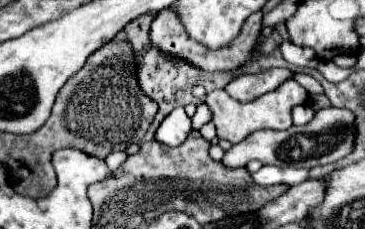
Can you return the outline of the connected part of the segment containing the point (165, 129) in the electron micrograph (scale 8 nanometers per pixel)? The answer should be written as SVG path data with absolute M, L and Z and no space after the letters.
M177 107L160 123L154 139L168 147L176 147L182 143L190 133L190 117L186 115L184 107Z

